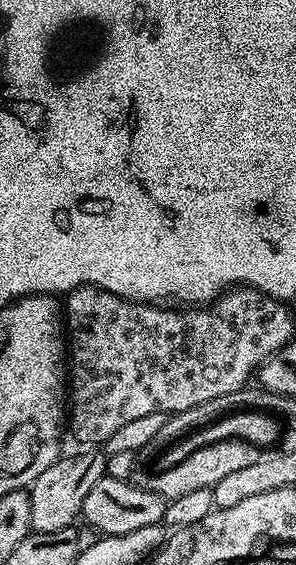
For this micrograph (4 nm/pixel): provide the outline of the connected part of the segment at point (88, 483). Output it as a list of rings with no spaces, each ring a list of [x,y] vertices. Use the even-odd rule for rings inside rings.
[[[79,451],[76,457],[60,456],[53,467],[45,467],[41,475],[31,482],[29,492],[29,519],[31,528],[37,533],[70,529],[80,520],[85,503],[85,495],[89,495],[93,483],[97,483],[105,475],[105,457],[99,451]]]

